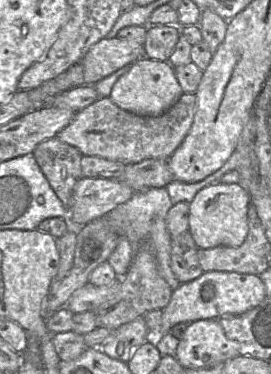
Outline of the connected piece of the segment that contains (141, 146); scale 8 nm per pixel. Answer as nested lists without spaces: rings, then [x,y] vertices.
[[[183,93],[168,111],[158,117],[135,115],[118,107],[109,97],[98,98],[76,113],[56,138],[76,147],[85,156],[101,157],[125,165],[146,159],[168,160],[188,134],[195,110],[195,93]]]

